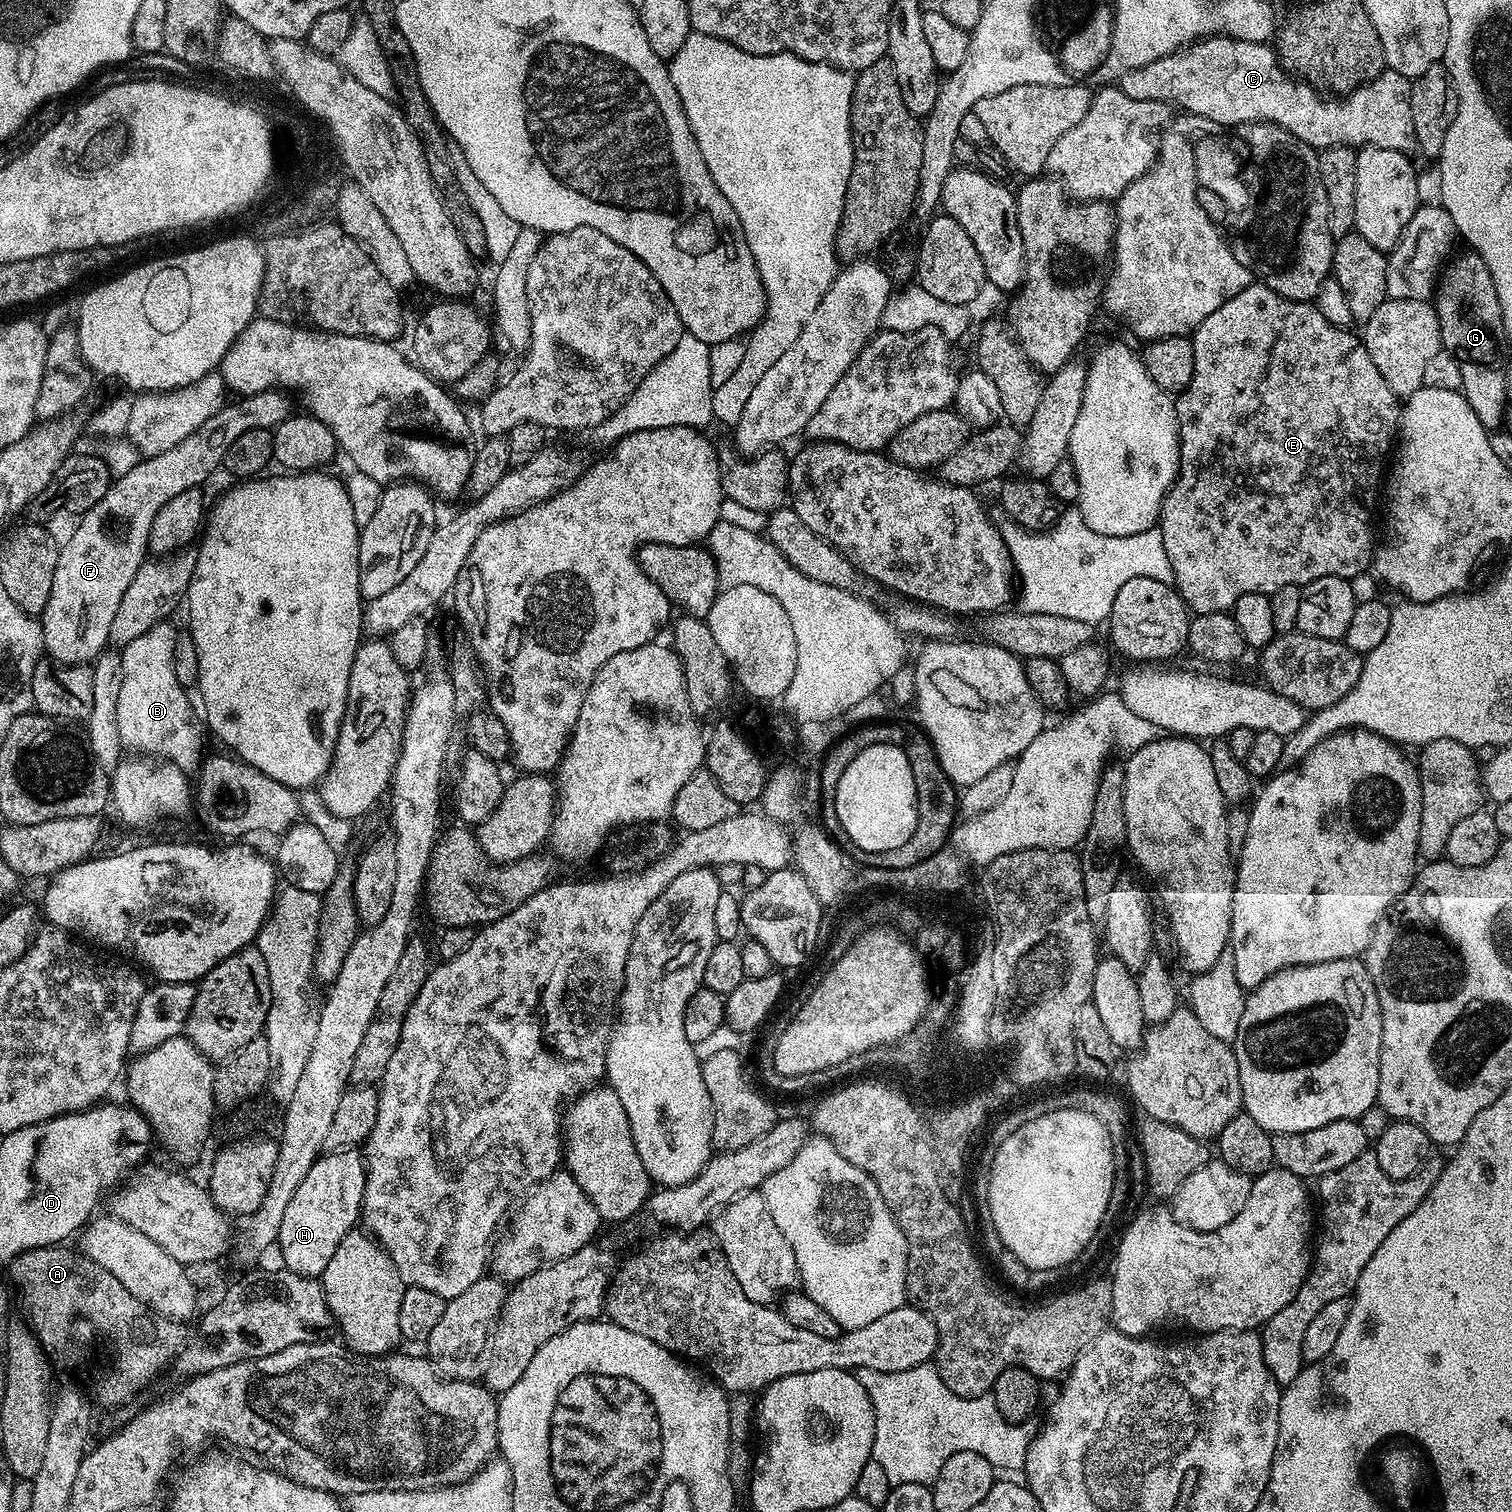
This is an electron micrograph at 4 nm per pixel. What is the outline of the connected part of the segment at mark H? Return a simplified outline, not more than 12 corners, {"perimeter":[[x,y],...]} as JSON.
{"perimeter":[[329,1151],[286,1205],[285,1269],[323,1277],[361,1219],[364,1157]]}

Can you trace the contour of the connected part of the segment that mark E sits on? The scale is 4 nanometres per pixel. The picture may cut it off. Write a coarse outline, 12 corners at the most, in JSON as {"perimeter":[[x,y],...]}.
{"perimeter":[[1263,282],[1191,333],[1193,613],[1374,560],[1402,404]]}

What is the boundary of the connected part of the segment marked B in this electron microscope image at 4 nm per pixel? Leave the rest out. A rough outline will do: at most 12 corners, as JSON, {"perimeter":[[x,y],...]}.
{"perimeter":[[177,629],[122,649],[118,734],[186,774],[206,732],[174,678]]}

